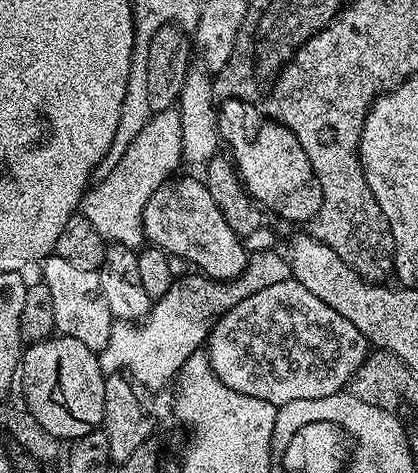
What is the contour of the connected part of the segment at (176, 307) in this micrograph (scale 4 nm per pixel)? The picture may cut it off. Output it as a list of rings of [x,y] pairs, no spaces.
[[[271,249],[264,253],[252,252],[247,262],[247,270],[233,281],[224,283],[214,281],[211,277],[194,276],[180,276],[152,304],[151,312],[142,321],[115,321],[112,324],[109,343],[97,353],[104,374],[126,371],[146,389],[163,389],[170,381],[172,384],[178,378],[185,359],[204,348],[216,319],[237,303],[241,303],[241,299],[265,287],[273,287],[273,283],[292,280],[290,260],[284,254],[282,257]]]

